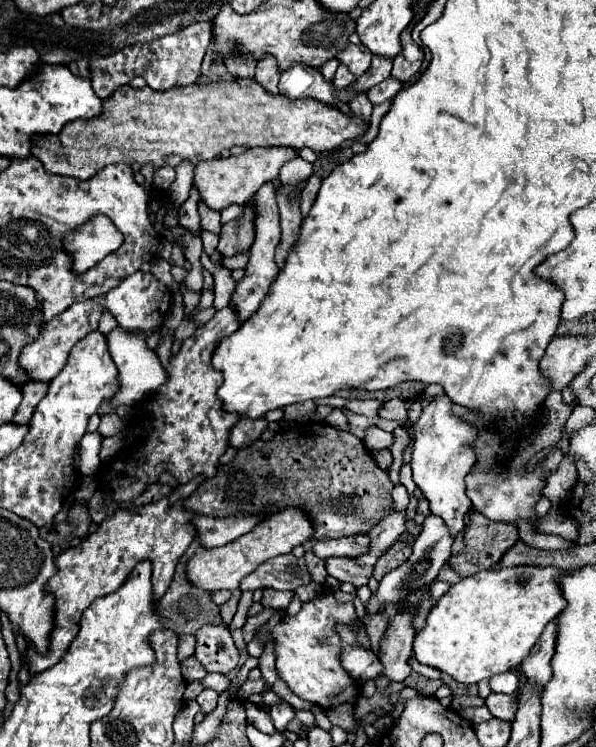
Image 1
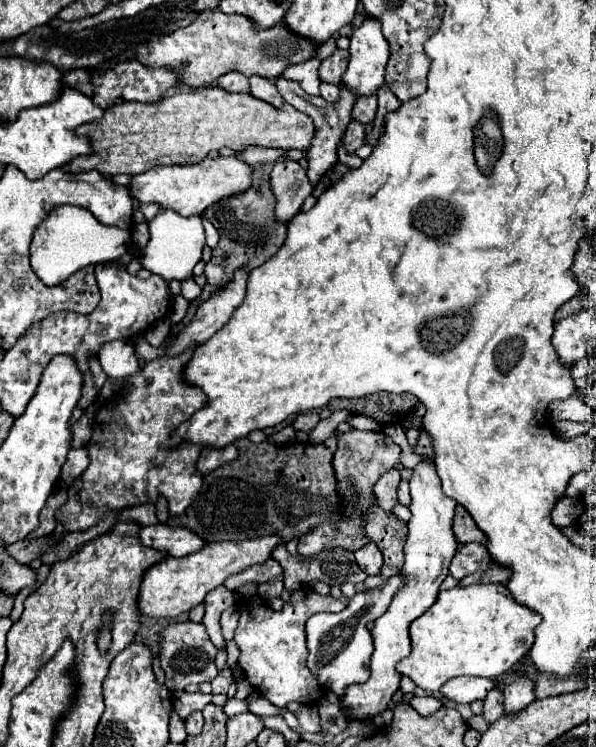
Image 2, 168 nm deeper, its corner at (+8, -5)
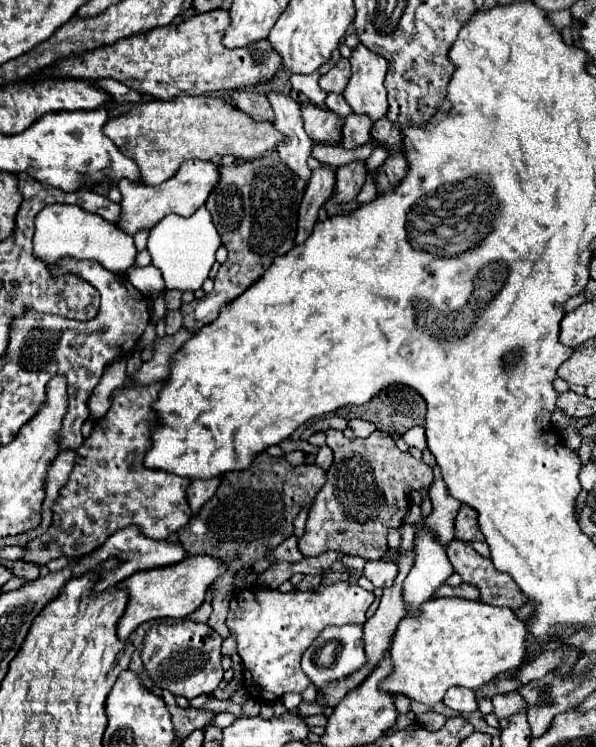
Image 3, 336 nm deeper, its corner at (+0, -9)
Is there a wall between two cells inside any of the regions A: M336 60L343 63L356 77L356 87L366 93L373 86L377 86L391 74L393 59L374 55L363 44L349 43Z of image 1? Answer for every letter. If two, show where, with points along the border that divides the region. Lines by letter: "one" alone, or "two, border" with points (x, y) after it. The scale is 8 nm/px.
A: two, border (373, 54), (370, 66), (356, 77)

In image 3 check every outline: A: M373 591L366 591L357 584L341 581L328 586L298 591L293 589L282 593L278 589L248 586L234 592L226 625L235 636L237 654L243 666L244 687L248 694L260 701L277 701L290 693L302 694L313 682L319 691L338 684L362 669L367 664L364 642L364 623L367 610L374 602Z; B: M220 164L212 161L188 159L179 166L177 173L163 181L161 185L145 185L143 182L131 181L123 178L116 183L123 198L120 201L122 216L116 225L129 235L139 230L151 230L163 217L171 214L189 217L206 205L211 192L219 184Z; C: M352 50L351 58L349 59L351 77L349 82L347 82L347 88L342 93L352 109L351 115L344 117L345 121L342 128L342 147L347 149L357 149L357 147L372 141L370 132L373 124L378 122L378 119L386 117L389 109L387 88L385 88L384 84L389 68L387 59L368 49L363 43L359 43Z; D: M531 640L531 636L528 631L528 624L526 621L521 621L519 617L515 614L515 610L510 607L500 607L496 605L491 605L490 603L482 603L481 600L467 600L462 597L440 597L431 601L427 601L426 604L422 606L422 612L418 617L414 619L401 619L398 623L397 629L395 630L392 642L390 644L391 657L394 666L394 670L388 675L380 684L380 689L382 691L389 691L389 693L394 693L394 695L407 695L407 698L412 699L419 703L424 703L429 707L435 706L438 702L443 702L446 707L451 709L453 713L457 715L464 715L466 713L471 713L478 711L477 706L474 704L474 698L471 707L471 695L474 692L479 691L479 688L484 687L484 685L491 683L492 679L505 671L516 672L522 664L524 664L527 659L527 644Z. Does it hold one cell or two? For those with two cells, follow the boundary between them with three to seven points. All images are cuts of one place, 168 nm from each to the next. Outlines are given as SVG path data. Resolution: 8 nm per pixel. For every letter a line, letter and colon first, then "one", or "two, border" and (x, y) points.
A: two, border (363, 624), (331, 624), (316, 635), (302, 653), (300, 660), (300, 667), (311, 682)
B: one
C: two, border (352, 112), (364, 113), (374, 123)
D: two, border (474, 691), (467, 687), (453, 685), (442, 696), (442, 701)

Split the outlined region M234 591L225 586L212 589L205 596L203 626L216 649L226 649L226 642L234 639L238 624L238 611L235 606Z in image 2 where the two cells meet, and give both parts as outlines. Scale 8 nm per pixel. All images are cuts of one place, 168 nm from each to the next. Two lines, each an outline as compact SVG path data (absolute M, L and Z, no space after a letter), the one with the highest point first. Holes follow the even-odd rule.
M219 586L219 588L212 589L207 596L205 596L205 612L203 615L203 626L209 637L215 645L216 649L226 649L225 638L222 634L220 616L223 611L226 611L228 607L235 605L234 591L230 591L225 586Z
M236 606L228 607L226 611L223 611L220 616L221 629L225 642L229 642L234 639L234 633L238 624L238 611Z

